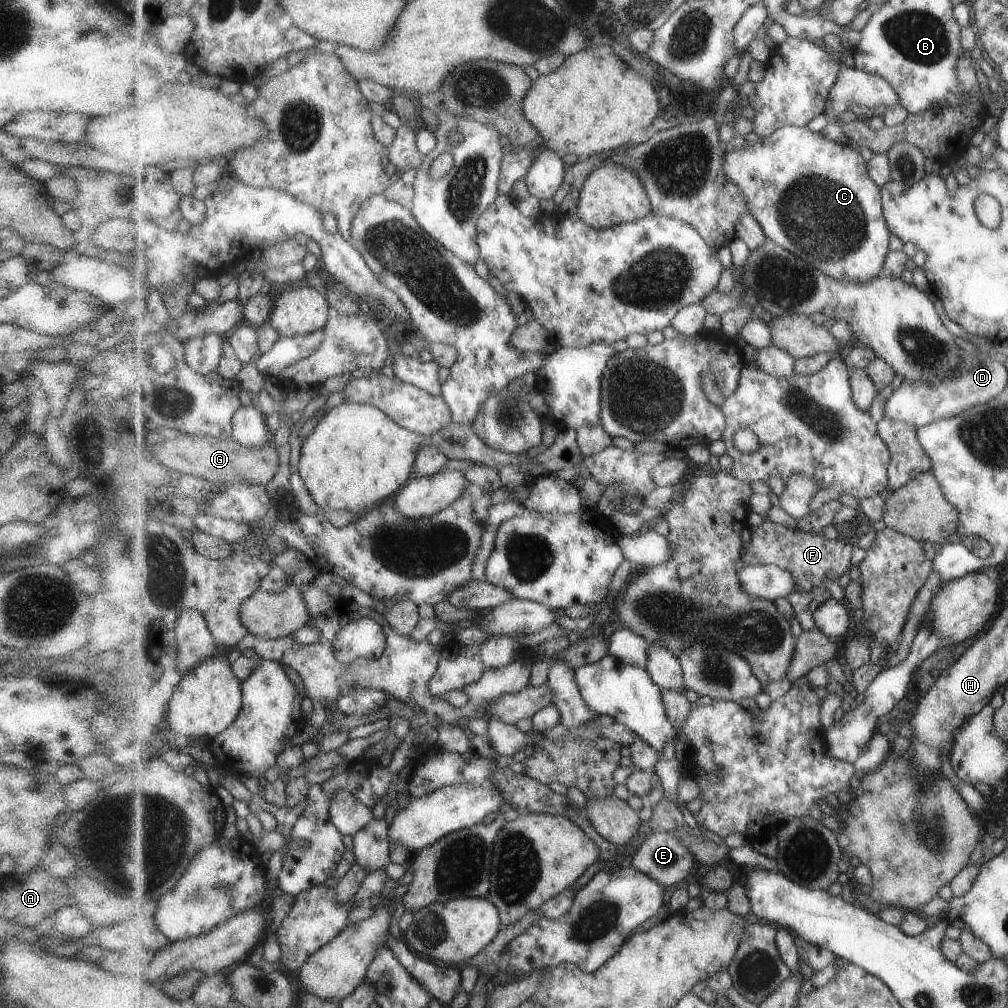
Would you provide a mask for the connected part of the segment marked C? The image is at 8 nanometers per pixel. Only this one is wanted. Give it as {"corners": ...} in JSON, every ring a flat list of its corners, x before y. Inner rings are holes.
{"corners":[[787,125,768,137,727,151,723,170,726,178,741,188,748,210,762,224,767,239,799,255,827,276,844,281,867,282,881,274,890,253,892,234,882,209,881,187,870,177,867,163,859,150,848,144,835,142,807,127]]}

